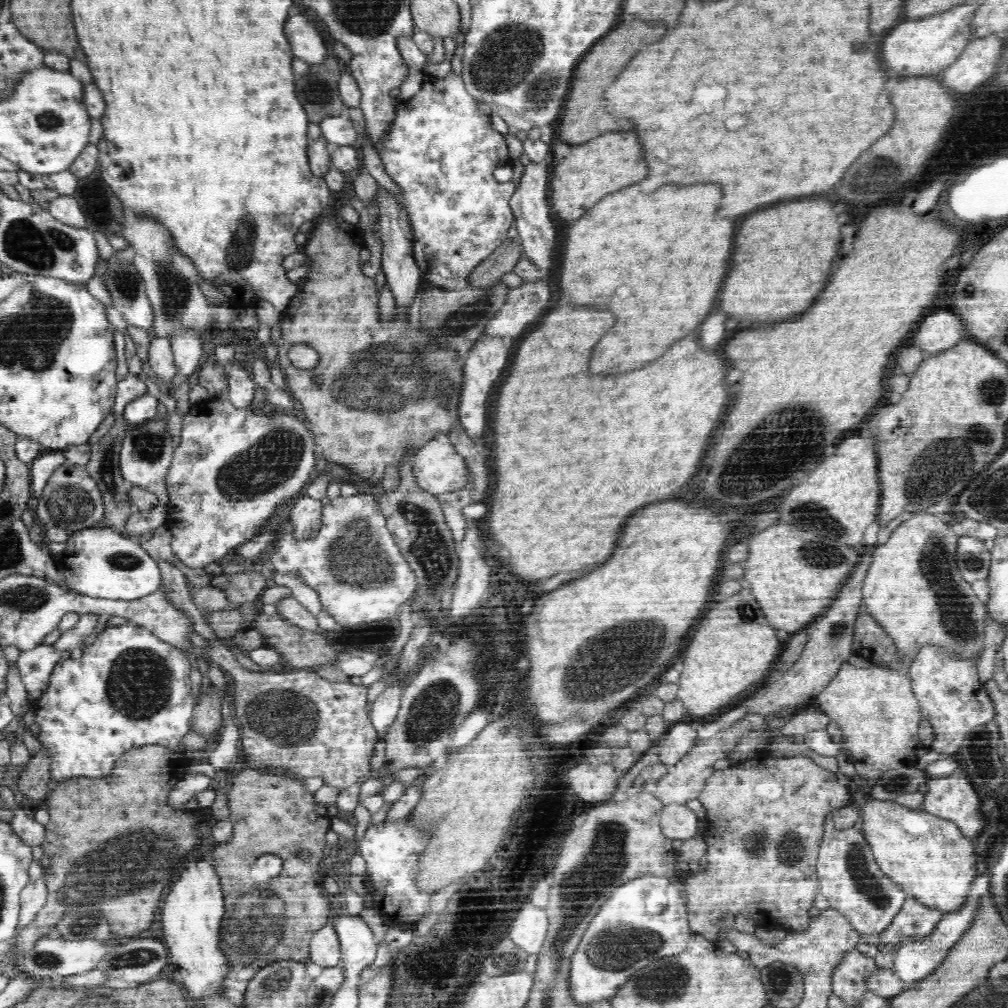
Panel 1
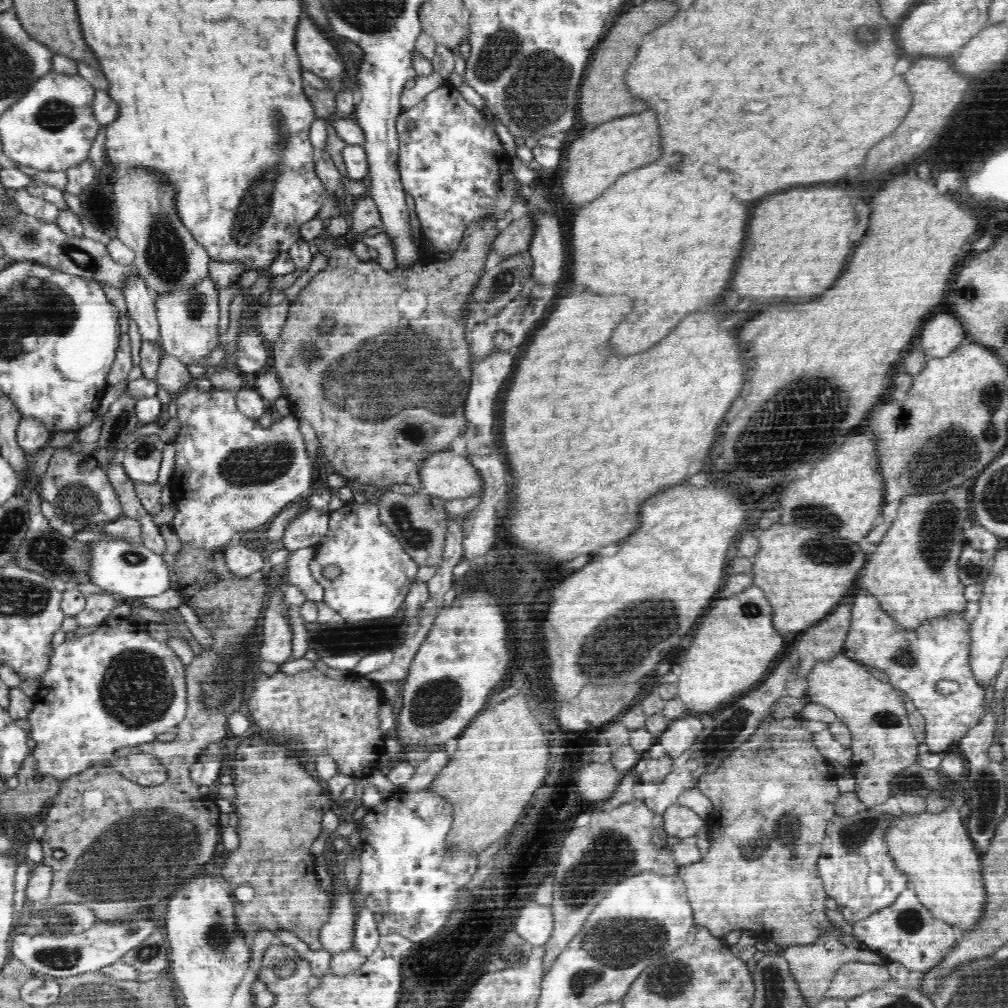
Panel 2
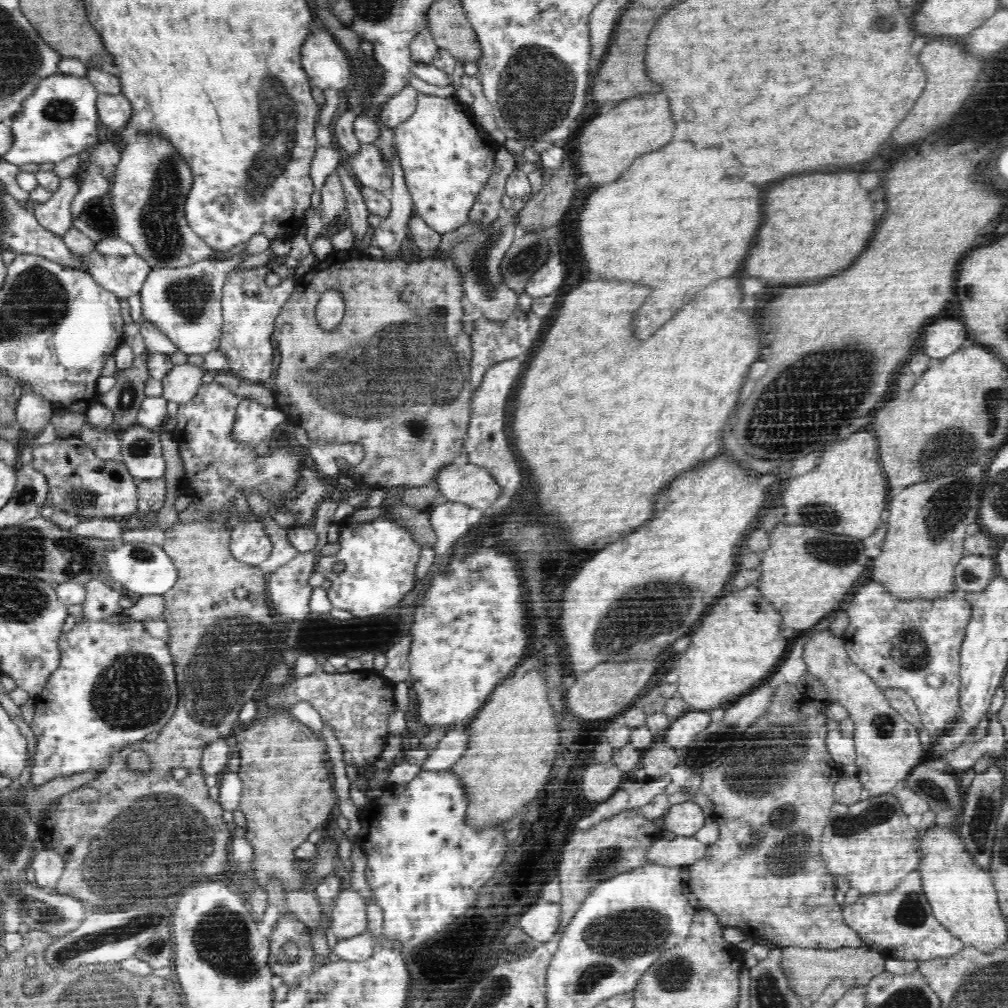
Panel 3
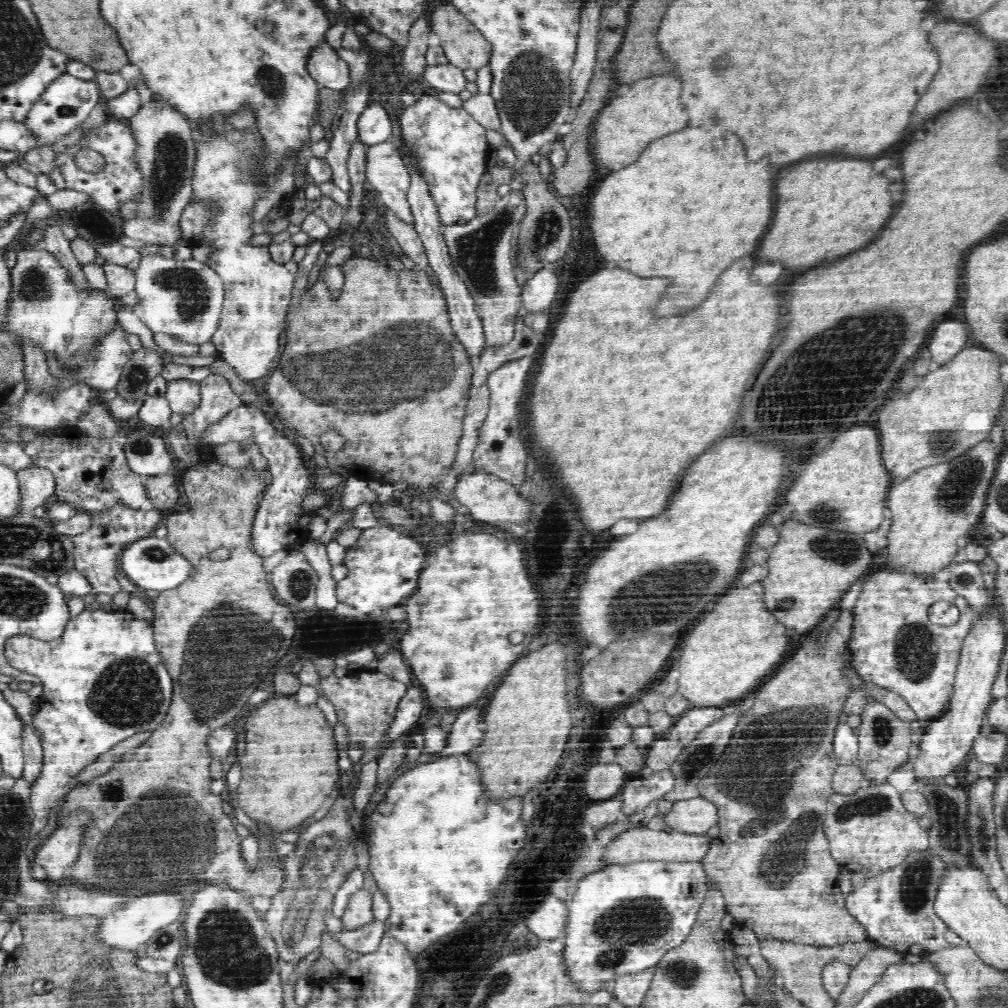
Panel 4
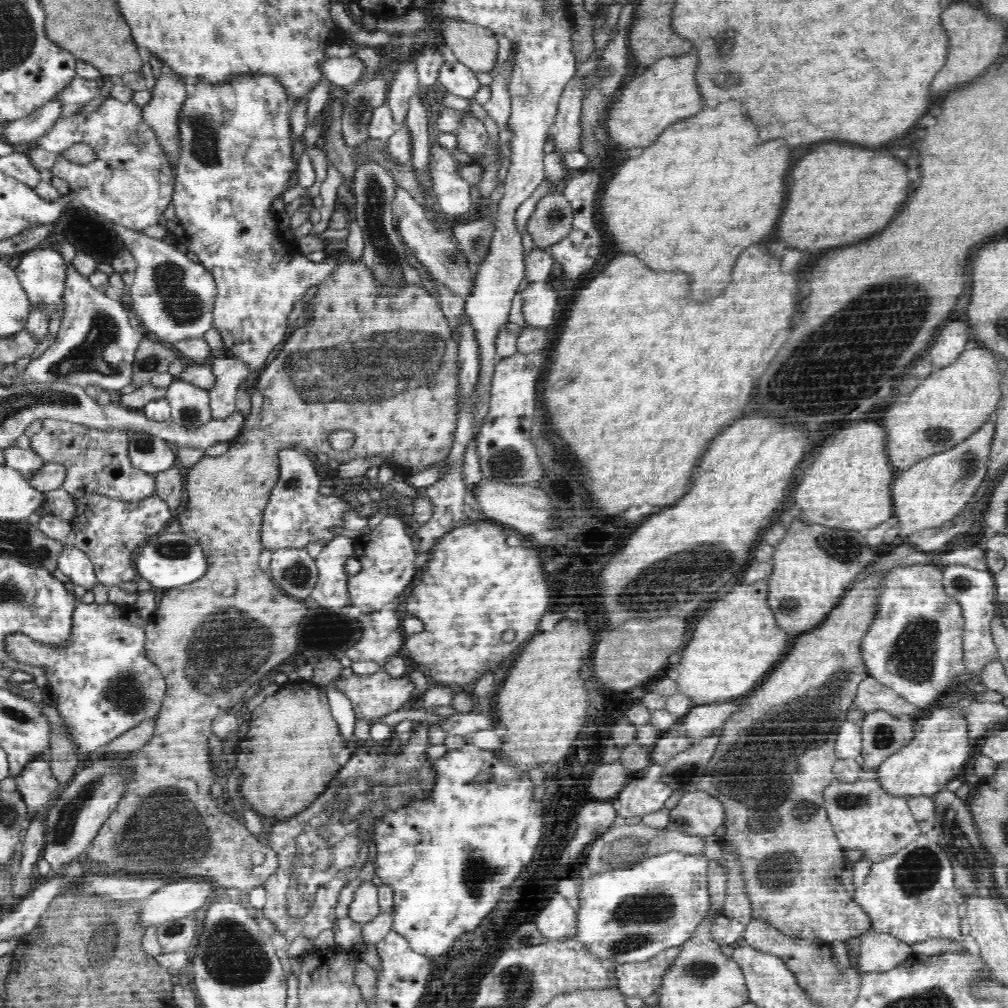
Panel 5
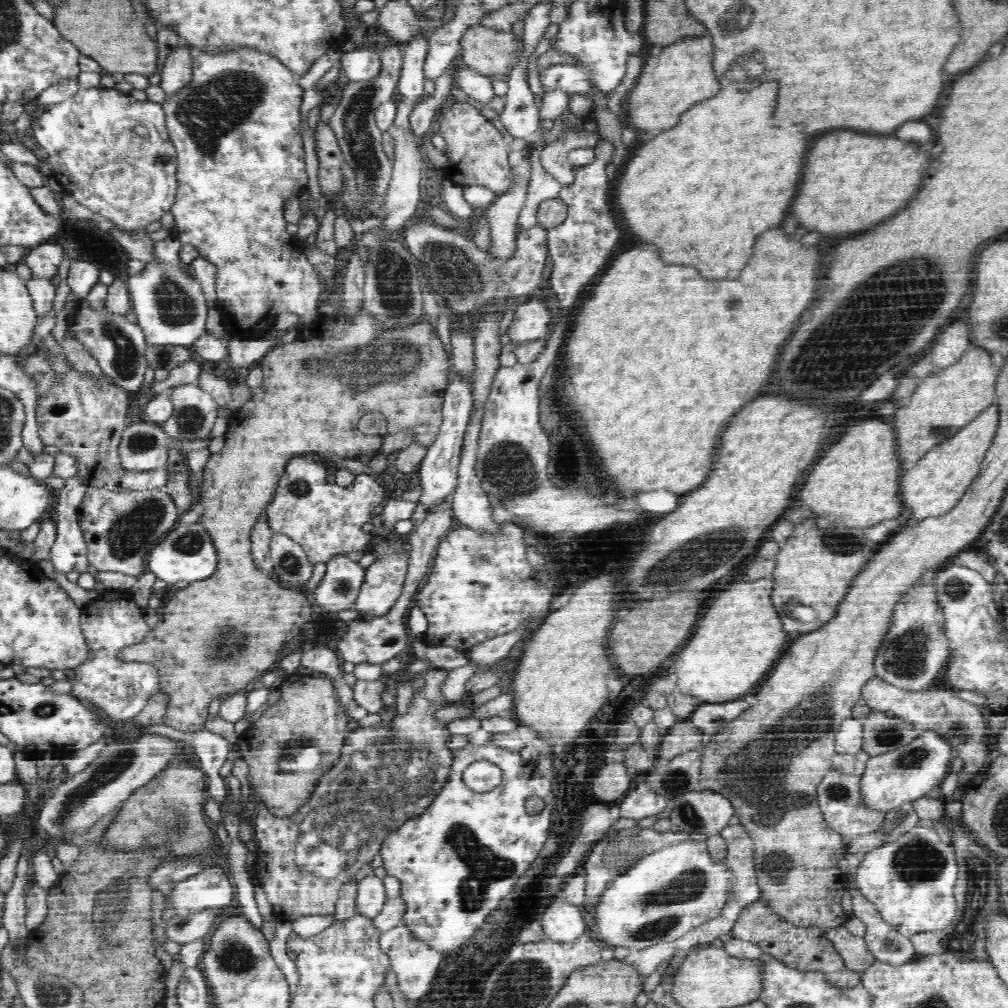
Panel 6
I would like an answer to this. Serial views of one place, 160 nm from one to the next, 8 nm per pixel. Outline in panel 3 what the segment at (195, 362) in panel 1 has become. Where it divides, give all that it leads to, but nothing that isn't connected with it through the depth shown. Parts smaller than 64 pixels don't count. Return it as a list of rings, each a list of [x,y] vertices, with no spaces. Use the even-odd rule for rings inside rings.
[[[242,248],[229,257],[200,259],[184,268],[150,270],[144,280],[141,295],[141,317],[132,328],[139,330],[143,320],[156,325],[184,354],[206,355],[216,350],[223,328],[223,291],[225,275],[247,257]]]

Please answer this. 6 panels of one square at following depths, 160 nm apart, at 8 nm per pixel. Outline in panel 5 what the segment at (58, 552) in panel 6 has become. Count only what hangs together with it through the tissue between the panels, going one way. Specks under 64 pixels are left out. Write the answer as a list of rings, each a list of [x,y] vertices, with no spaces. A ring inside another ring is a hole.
[[[65,544],[62,554],[58,556],[58,570],[61,574],[68,576],[72,584],[81,586],[87,591],[92,590],[98,582],[94,566],[88,555],[77,548],[65,546]]]

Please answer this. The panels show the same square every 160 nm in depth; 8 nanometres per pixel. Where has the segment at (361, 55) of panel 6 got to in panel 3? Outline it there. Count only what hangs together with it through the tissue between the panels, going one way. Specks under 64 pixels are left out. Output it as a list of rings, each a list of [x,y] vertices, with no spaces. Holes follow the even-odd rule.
[[[318,29],[315,35],[310,35],[310,38],[304,41],[301,63],[312,85],[323,90],[336,88],[336,90],[340,91],[349,82],[352,82],[350,58],[347,56],[344,48],[336,41],[335,37],[328,33],[327,30]]]

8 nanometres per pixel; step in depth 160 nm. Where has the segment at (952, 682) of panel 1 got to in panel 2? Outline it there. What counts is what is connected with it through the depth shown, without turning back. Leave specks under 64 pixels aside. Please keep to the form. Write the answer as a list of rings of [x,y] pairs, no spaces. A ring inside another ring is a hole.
[[[856,588],[853,597],[850,631],[842,654],[850,662],[860,663],[862,668],[863,665],[864,668],[870,666],[886,673],[886,676],[890,678],[889,682],[897,689],[902,690],[916,710],[922,713],[922,716],[926,716],[925,741],[930,748],[929,752],[946,754],[946,750],[953,743],[958,743],[988,712],[984,706],[986,696],[982,694],[980,685],[974,680],[972,666],[969,665],[970,628],[968,621],[964,619],[962,613],[950,612],[942,618],[934,618],[932,622],[926,622],[928,619],[925,619],[924,624],[920,623],[917,627],[912,627],[912,630],[909,630],[908,627],[900,625],[892,615],[887,614],[882,609],[879,599],[870,591]],[[940,680],[958,682],[959,690],[955,694],[943,696],[936,689]]]

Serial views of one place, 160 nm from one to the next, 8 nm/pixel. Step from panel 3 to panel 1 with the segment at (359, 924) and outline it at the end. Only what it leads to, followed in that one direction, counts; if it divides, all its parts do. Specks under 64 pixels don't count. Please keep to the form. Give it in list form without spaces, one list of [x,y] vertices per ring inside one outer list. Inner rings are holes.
[[[326,923],[314,933],[309,959],[323,968],[341,963],[340,940],[333,923]]]

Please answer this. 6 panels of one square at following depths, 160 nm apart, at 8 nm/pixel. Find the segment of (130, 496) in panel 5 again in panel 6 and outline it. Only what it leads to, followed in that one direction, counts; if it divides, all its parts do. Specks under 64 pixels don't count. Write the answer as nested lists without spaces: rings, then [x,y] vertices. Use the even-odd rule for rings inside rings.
[[[31,351],[28,352],[28,360],[22,364],[24,371],[37,381],[37,394],[48,398],[38,402],[38,410],[35,412],[42,443],[46,446],[56,446],[60,453],[75,456],[77,474],[87,488],[94,486],[107,488],[112,492],[126,492],[164,487],[168,480],[165,467],[139,473],[120,468],[118,446],[121,444],[124,428],[129,424],[126,418],[130,402],[128,391],[123,387],[116,388],[116,385],[110,384],[106,378],[86,378],[75,370],[70,370],[64,380],[56,384],[56,374],[46,362],[48,356],[48,352],[35,354]]]

